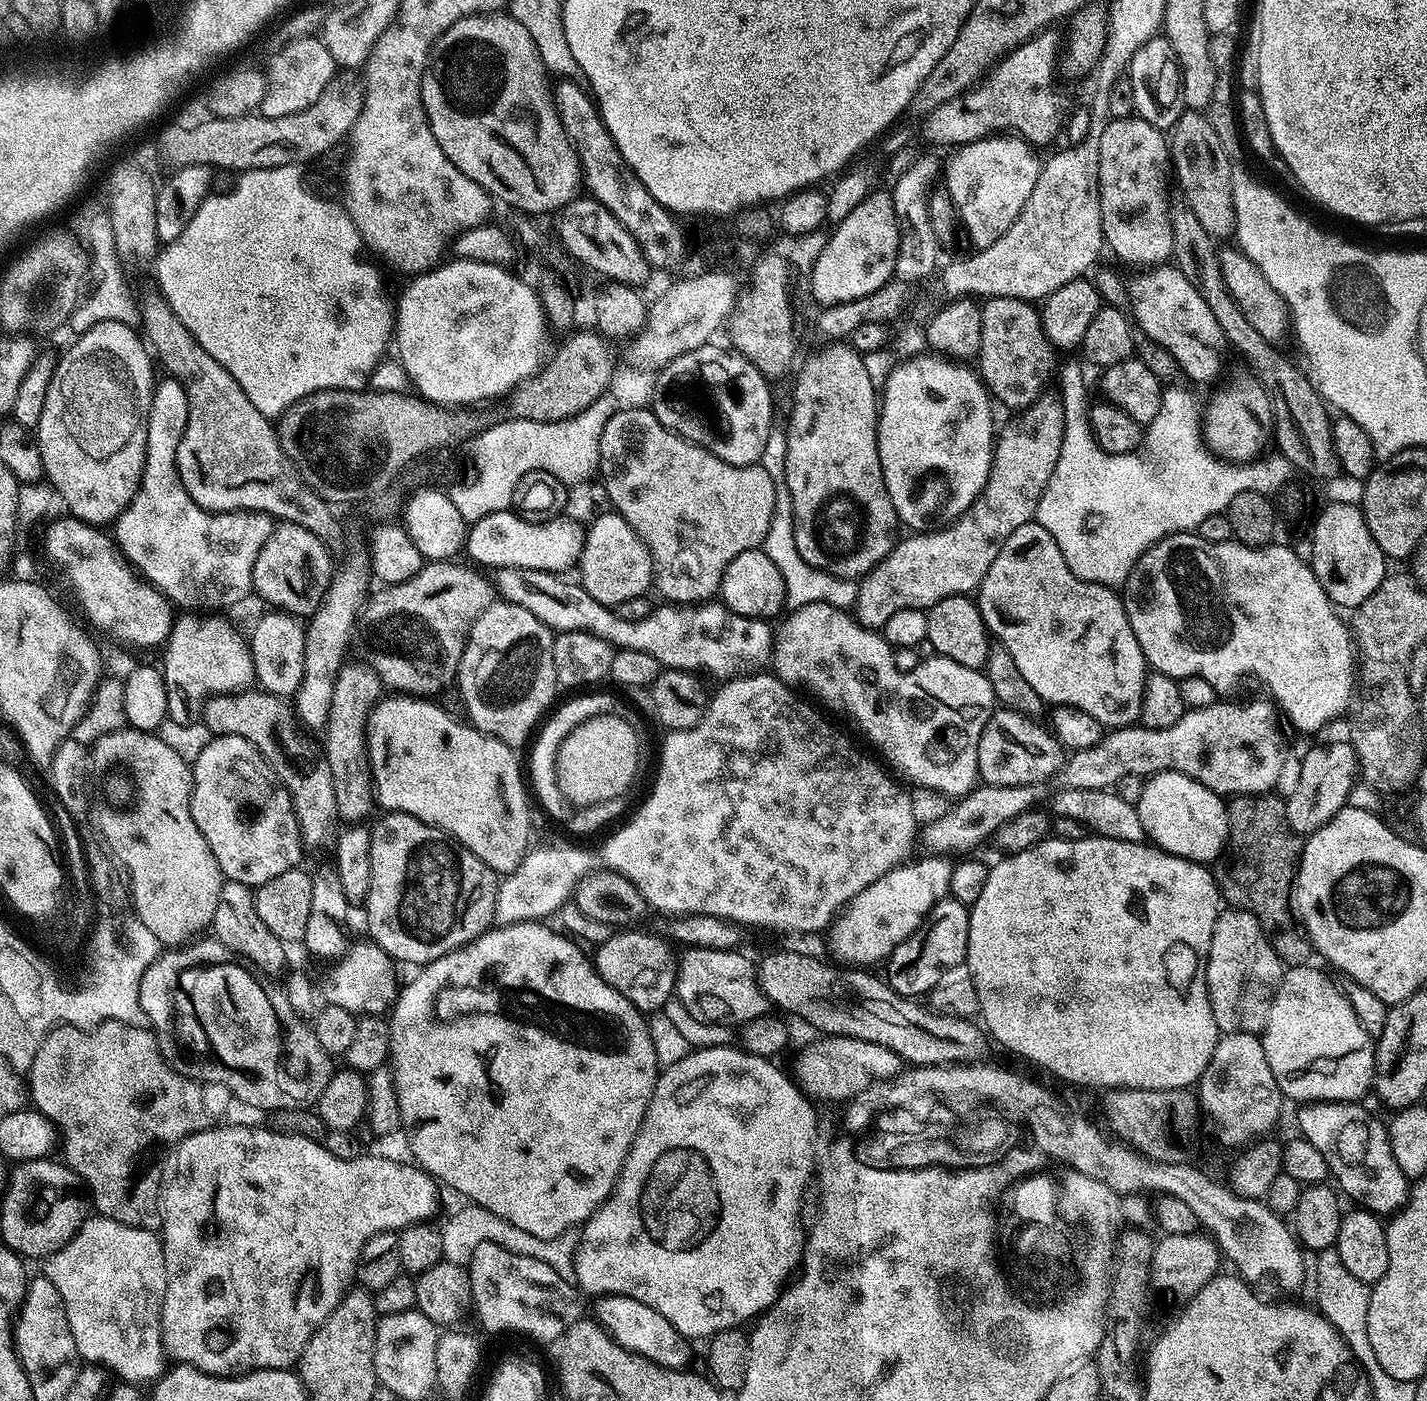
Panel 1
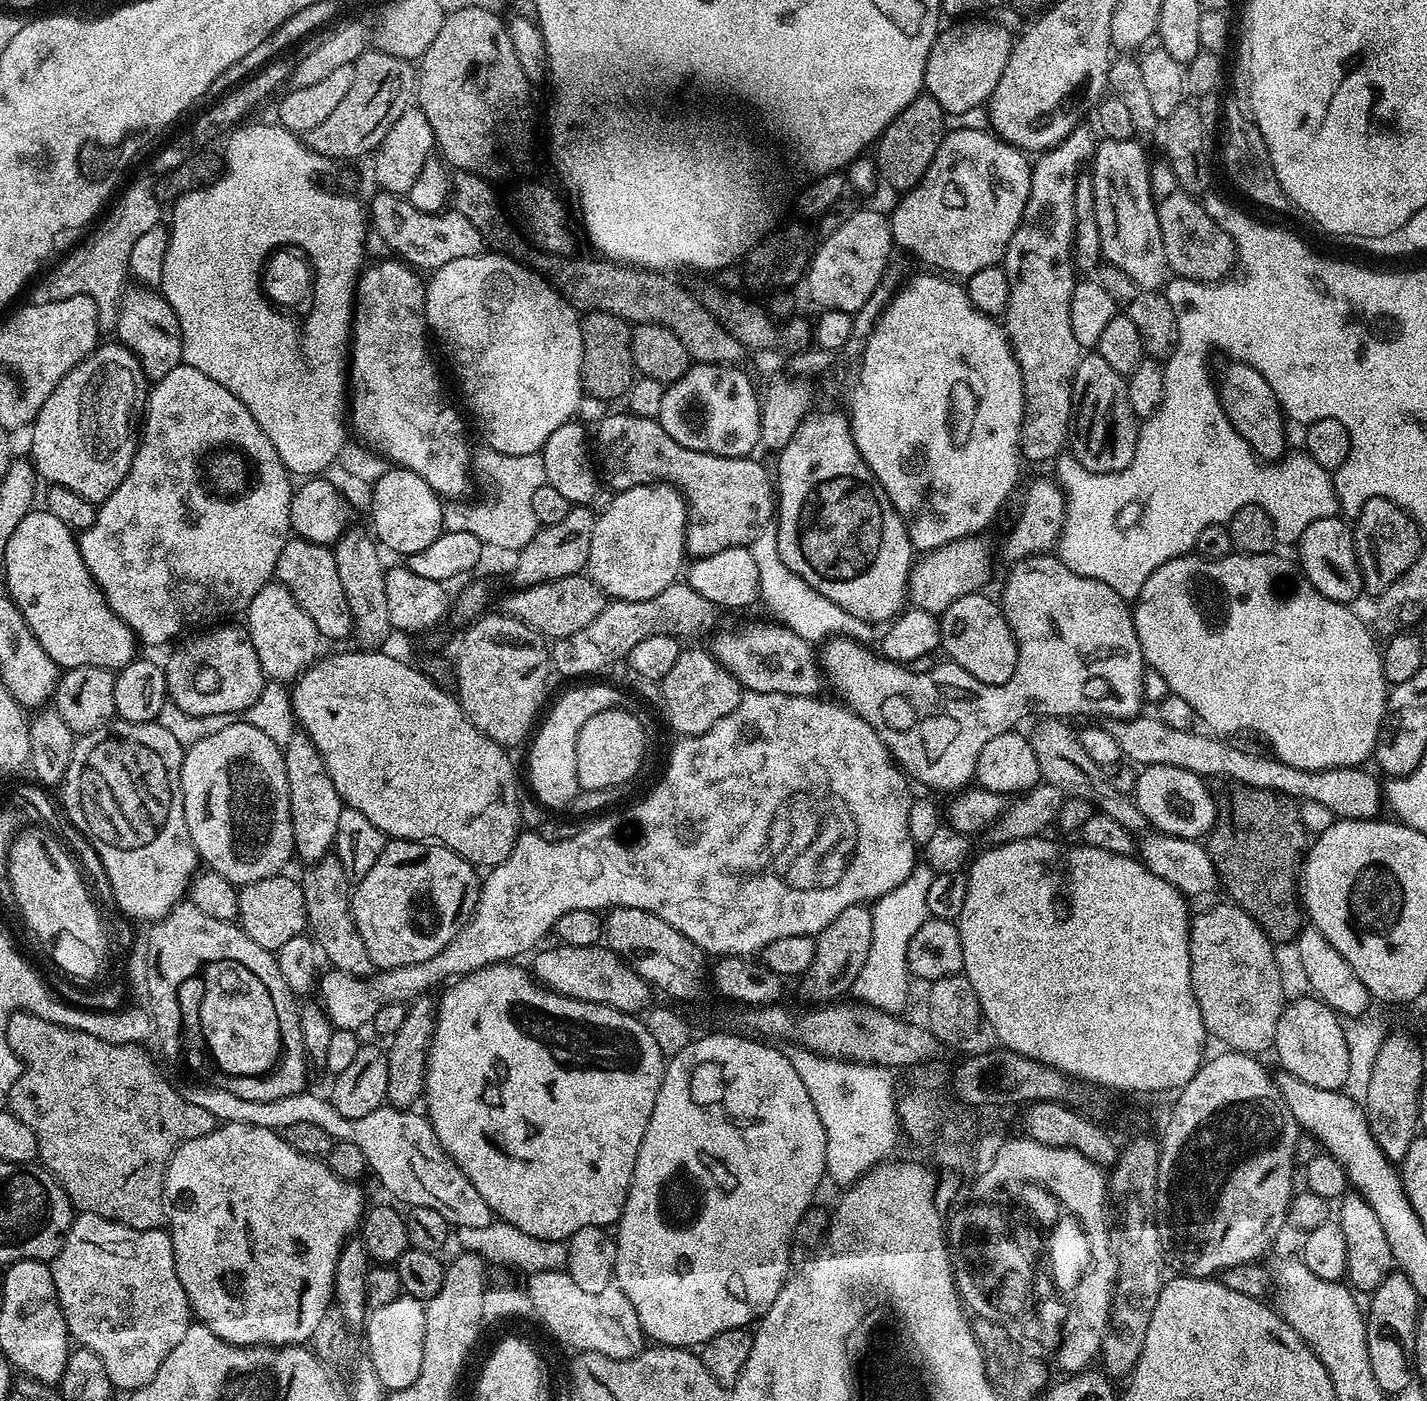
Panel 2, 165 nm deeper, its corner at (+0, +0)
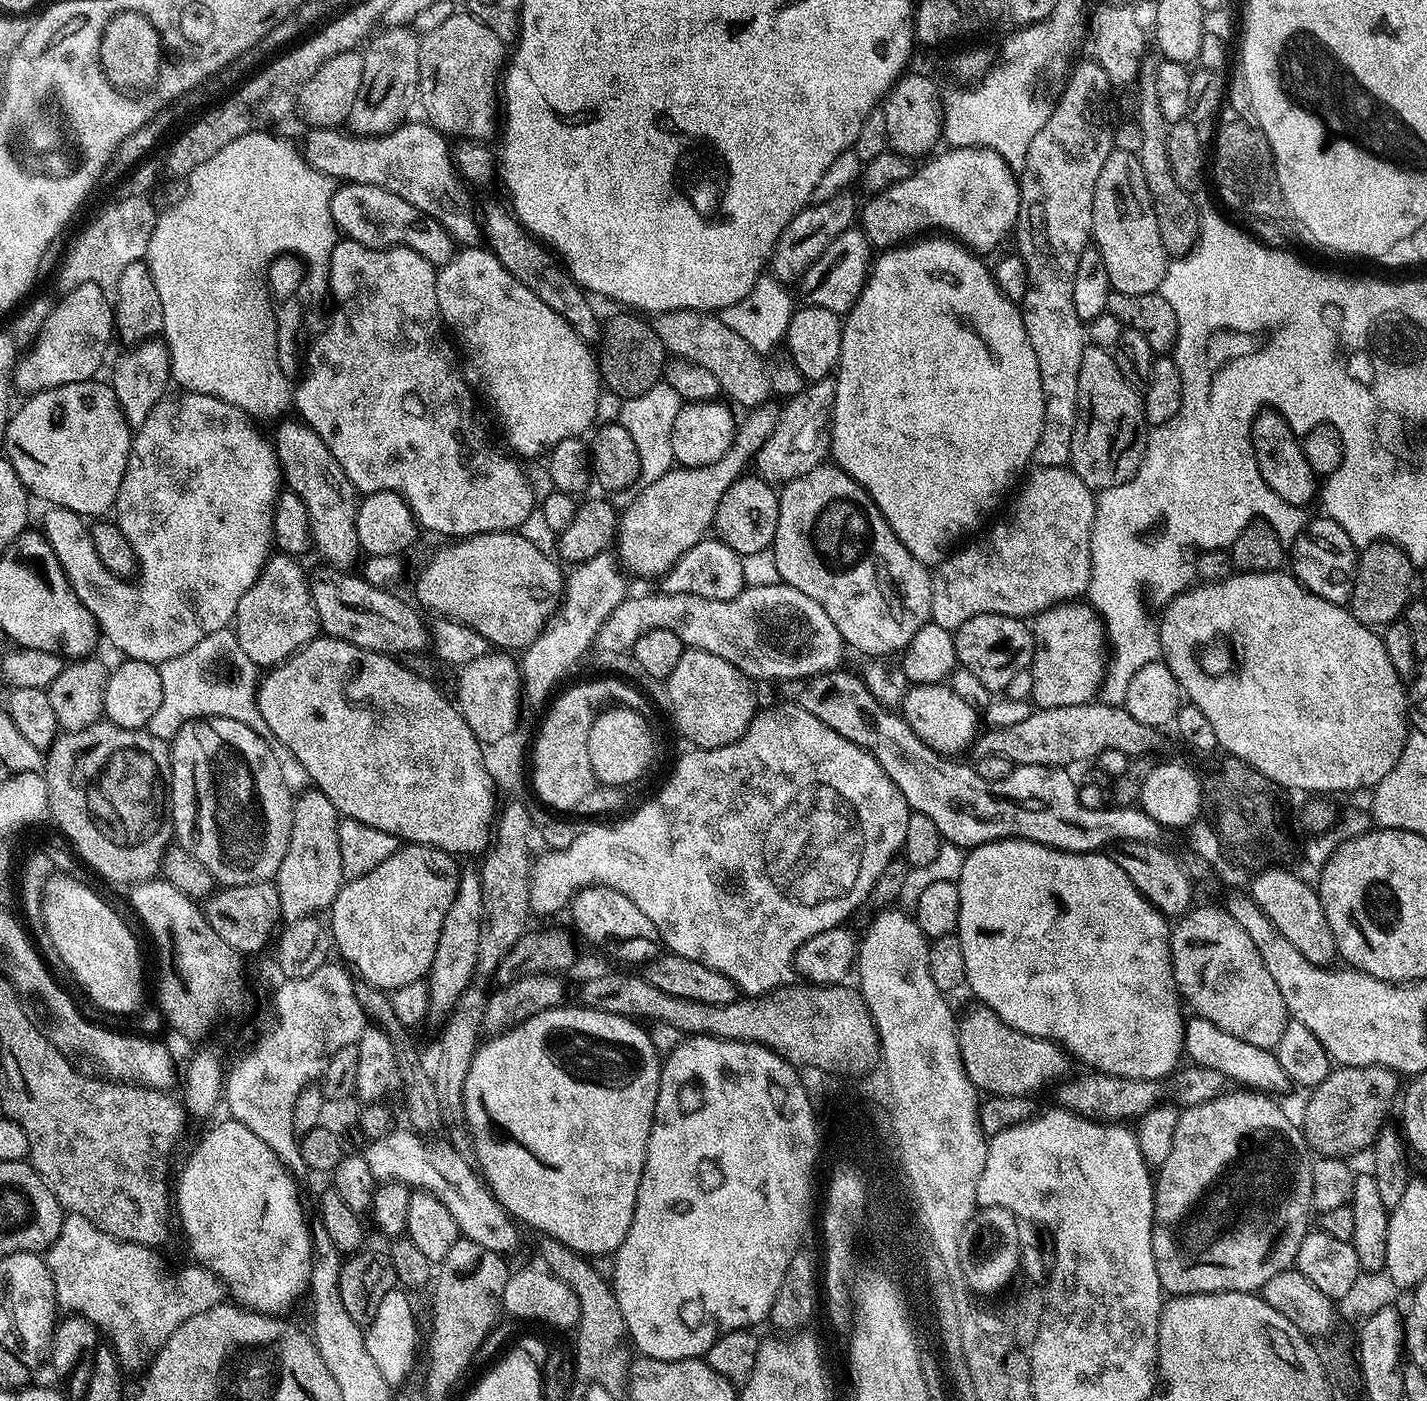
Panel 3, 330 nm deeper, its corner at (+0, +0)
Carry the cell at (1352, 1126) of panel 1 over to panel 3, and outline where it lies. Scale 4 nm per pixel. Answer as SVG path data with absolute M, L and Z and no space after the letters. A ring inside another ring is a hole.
M1193 1015L1191 1019L1185 1023L1184 1026L1184 1052L1186 1053L1187 1059L1191 1063L1197 1064L1198 1066L1210 1066L1210 1070L1218 1070L1218 1074L1224 1076L1225 1081L1232 1082L1234 1080L1235 1085L1243 1086L1248 1090L1261 1090L1270 1094L1276 1094L1274 1092L1284 1092L1287 1088L1290 1088L1290 1081L1288 1075L1282 1070L1282 1062L1278 1062L1275 1051L1271 1048L1263 1048L1262 1046L1250 1046L1250 1042L1242 1042L1242 1038L1234 1038L1234 1034L1226 1034L1226 1030L1218 1030L1218 1026L1214 1026L1214 1022L1210 1022L1206 1018L1201 1016Z

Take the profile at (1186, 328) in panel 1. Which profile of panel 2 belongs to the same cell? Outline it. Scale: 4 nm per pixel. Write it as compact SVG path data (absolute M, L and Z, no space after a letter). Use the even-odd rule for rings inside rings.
M1239 362L1229 363L1229 368L1218 376L1218 391L1220 393L1220 405L1224 407L1226 418L1234 430L1238 432L1252 447L1254 455L1264 462L1276 462L1285 455L1284 447L1288 444L1288 436L1284 433L1286 417L1284 409L1280 406L1280 400L1270 390L1270 382L1258 374L1248 364Z

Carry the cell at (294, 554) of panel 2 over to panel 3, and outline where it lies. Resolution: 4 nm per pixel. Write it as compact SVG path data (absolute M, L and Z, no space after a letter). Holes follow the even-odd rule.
M321 567L316 577L311 577L310 587L323 635L385 654L424 652L429 647L429 625L424 625L423 618L419 616L421 613L411 603L403 604L398 597L391 596L393 593L389 589L370 586L363 575L351 576L353 573L348 570Z

